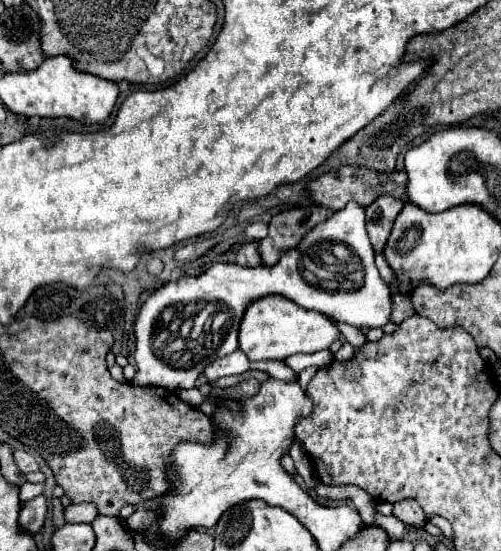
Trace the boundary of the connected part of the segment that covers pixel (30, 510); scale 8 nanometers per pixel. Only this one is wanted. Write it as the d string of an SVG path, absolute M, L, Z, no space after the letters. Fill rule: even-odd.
M40 495L28 503L22 505L22 511L20 511L20 531L28 533L28 535L34 535L42 529L44 525L44 519L46 519L46 499Z

